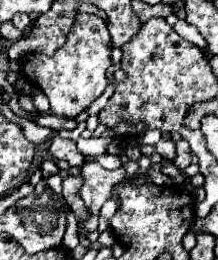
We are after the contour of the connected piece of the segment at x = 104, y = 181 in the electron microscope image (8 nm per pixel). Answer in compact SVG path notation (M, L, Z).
M87 161L81 169L81 175L83 175L81 197L87 203L87 207L91 209L92 214L88 220L78 224L78 232L87 235L97 230L99 209L107 201L107 197L111 197L113 185L117 185L117 181L129 179L131 175L125 171L125 167L119 167L115 171L107 171L101 165L97 165L95 161Z

